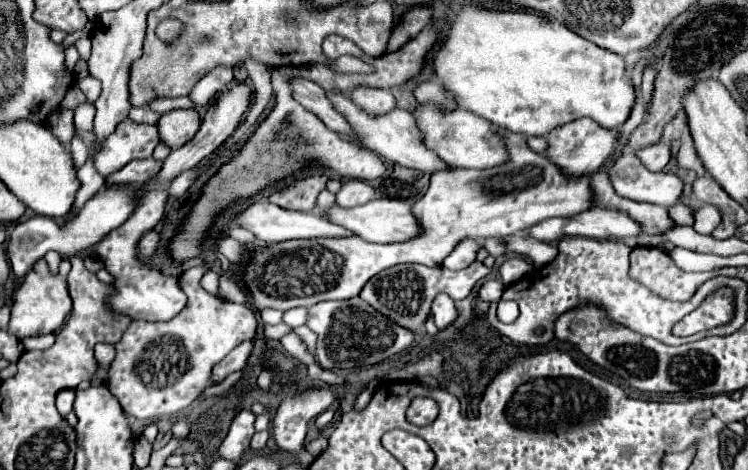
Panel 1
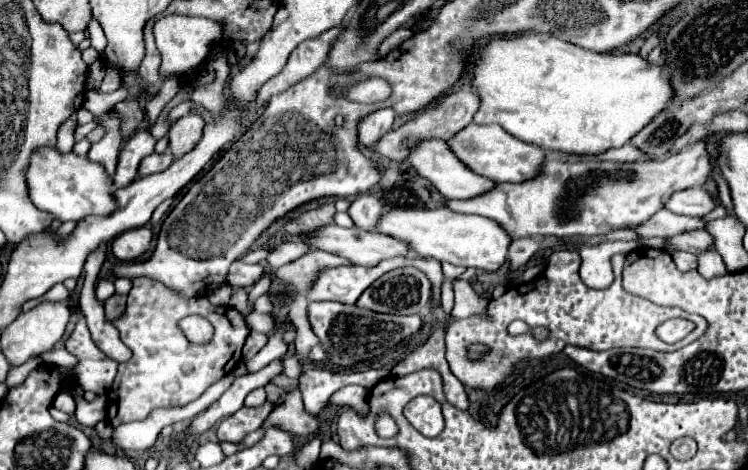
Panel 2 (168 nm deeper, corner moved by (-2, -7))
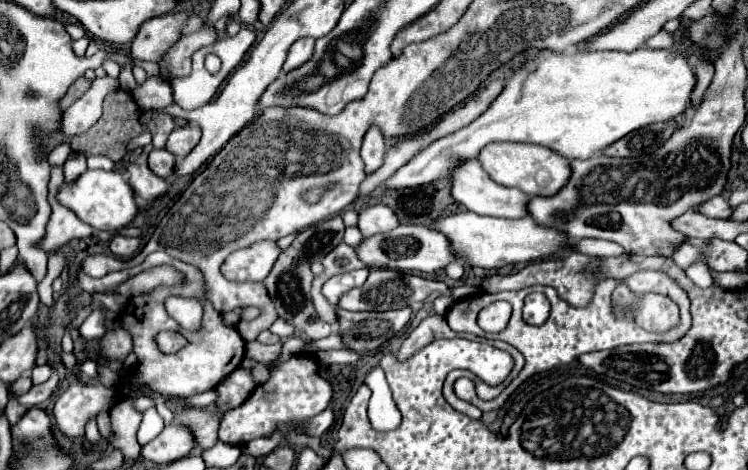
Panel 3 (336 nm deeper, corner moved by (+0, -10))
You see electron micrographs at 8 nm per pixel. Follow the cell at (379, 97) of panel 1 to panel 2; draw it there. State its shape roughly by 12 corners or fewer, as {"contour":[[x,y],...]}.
{"contour":[[390,108],[368,114],[358,124],[362,148],[372,148],[394,122]]}

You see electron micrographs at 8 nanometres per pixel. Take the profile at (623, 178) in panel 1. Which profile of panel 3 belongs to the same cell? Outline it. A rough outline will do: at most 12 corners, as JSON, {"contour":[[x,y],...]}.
{"contour":[[714,197],[696,207],[698,213],[728,219],[732,209],[724,197]]}

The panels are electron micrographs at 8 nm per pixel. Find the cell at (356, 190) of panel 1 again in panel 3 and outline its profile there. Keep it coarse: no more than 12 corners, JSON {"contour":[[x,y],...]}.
{"contour":[[370,205],[358,215],[364,237],[398,227],[394,211]]}

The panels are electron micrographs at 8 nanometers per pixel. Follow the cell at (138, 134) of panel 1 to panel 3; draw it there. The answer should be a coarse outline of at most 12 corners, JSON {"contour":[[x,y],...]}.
{"contour":[[146,153],[126,163],[128,183],[138,201],[152,201],[168,183],[146,165]]}

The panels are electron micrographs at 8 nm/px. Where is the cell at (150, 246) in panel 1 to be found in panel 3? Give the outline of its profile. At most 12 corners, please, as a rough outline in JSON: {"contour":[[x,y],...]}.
{"contour":[[114,235],[110,251],[116,257],[130,257],[138,251],[138,237]]}

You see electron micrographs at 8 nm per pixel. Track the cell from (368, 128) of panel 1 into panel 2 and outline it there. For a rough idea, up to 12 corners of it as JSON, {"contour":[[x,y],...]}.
{"contour":[[444,140],[412,144],[408,164],[450,200],[496,188]]}

